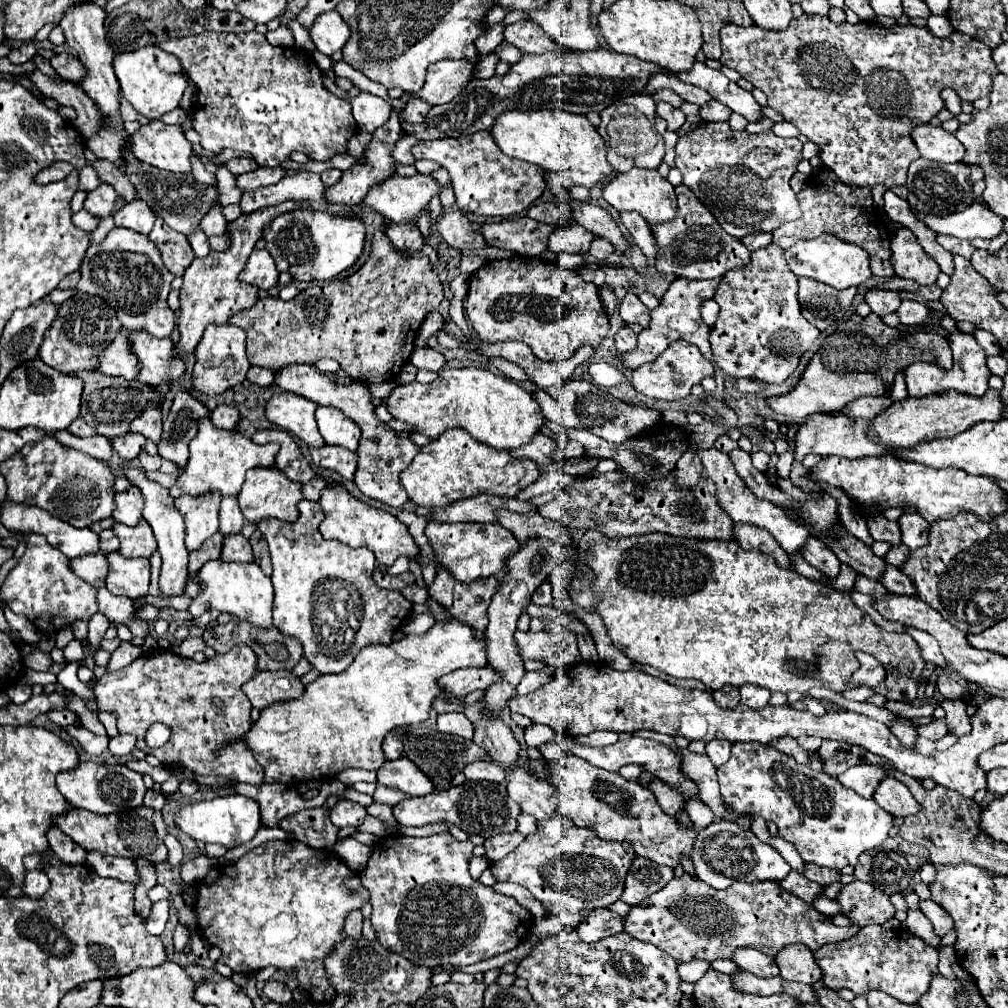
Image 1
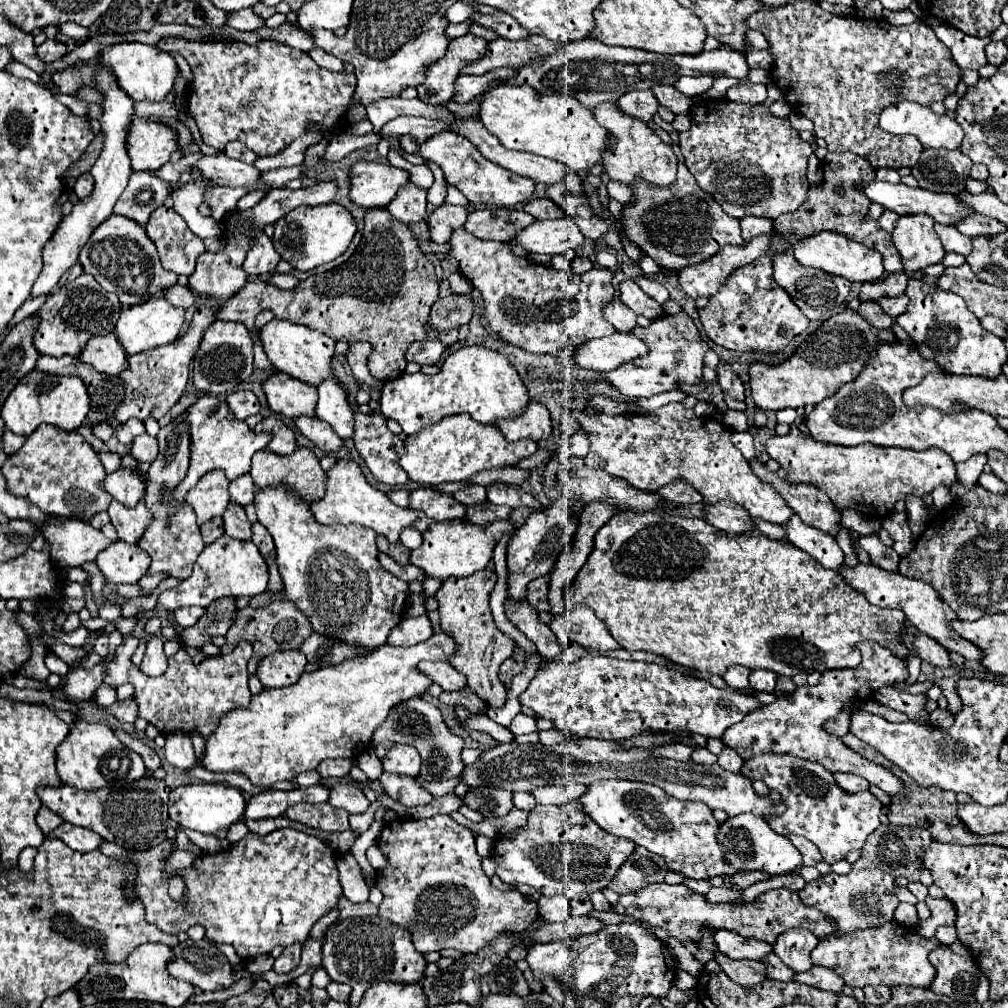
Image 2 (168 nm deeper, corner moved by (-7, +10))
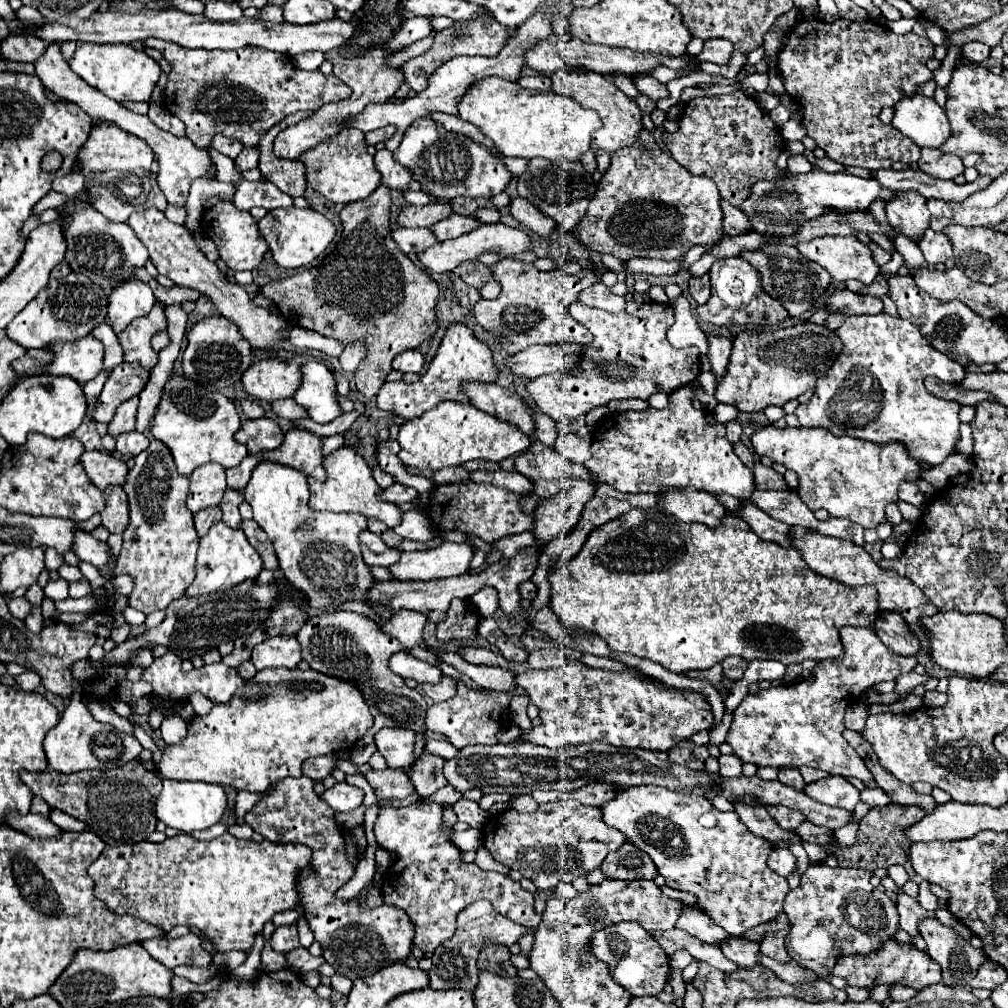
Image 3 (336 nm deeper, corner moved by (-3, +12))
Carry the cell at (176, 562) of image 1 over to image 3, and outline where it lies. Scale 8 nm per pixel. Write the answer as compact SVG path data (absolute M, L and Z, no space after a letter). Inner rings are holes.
M116 575L112 583L114 583L114 589L116 589L120 595L130 595L130 591L134 589L134 581L130 581L128 575Z

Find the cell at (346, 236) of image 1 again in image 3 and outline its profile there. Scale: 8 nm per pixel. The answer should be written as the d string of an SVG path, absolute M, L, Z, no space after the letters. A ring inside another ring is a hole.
M298 207L268 211L268 215L262 221L258 221L258 231L260 237L268 243L268 251L272 253L274 261L284 269L298 269L302 265L312 263L336 235L334 223L328 221L324 215L320 215L314 209Z

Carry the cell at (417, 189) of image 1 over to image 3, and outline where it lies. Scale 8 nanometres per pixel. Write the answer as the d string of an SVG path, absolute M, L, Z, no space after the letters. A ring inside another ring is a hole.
M342 129L328 141L322 141L316 147L304 151L298 161L306 167L306 183L332 203L346 205L350 201L364 199L380 185L374 159L364 147L364 133L358 129Z

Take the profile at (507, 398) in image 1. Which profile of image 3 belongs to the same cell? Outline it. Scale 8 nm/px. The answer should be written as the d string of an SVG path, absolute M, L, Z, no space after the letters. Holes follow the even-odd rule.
M450 323L428 371L416 383L410 383L410 385L404 381L394 381L394 383L382 385L382 389L376 397L378 407L384 411L390 411L394 415L400 415L404 419L414 419L414 417L426 413L428 409L434 409L440 401L468 403L466 395L462 393L462 383L470 381L470 379L486 381L486 383L492 383L498 379L498 369L494 367L492 351L474 337L470 327L466 327L464 323Z

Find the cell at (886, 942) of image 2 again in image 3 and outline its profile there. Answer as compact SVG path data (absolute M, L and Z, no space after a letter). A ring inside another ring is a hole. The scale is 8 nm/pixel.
M888 941L878 953L870 953L866 957L840 957L834 967L834 975L844 977L848 985L868 989L878 983L900 983L914 989L924 989L942 981L940 965L926 951L918 951L914 945L900 945L898 941Z

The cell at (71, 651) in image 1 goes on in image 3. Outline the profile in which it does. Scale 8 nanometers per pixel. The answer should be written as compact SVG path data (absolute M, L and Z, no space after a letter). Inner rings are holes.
M152 439L148 449L138 453L134 461L122 485L130 503L130 523L124 531L118 565L109 576L113 579L116 575L130 575L134 579L130 607L150 615L180 599L190 587L190 581L194 581L198 533L192 513L186 507L188 477L180 477L166 445Z

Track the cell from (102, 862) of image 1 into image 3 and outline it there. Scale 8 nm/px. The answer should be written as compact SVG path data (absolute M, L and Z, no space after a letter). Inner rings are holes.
M10 811L6 813L6 823L30 837L56 837L60 833L60 827L38 813L18 815L18 811Z

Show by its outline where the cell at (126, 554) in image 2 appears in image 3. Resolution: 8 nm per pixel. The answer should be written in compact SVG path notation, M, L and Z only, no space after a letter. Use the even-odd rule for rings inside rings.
M78 529L74 533L74 543L72 543L72 549L74 553L82 559L82 561L88 561L96 567L102 567L110 561L110 549L106 543L102 541L96 541L90 533Z

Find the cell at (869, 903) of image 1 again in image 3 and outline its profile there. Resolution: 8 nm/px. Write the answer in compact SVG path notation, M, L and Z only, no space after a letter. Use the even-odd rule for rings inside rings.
M826 863L822 865L810 865L802 879L800 885L790 891L784 899L784 913L790 923L790 931L786 935L786 951L788 955L802 965L804 969L810 969L818 977L830 977L832 967L836 965L838 957L846 955L866 955L880 951L882 945L890 939L894 939L898 931L898 911L896 903L880 889L876 889L870 883L872 873L866 869L844 869L844 867L828 867Z

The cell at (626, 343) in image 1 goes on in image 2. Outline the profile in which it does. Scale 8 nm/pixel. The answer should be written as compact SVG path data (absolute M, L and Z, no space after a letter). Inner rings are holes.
M614 301L610 305L610 311L606 311L606 319L616 327L618 333L630 333L638 325L636 315L622 301Z

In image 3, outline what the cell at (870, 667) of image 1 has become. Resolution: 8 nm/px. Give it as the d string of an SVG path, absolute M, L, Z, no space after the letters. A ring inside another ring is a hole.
M842 627L840 639L844 655L838 659L818 661L810 679L802 679L792 685L778 685L748 693L738 705L732 717L732 725L726 743L734 747L734 753L744 763L768 765L768 767L812 767L832 775L856 777L860 781L872 781L872 773L866 769L858 753L842 737L844 711L852 699L858 699L870 685L882 681L896 681L898 675L910 673L916 665L916 657L904 657L890 651L872 629L866 627Z

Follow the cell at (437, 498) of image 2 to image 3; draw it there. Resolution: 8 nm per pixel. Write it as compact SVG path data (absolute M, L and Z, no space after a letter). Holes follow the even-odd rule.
M394 483L388 489L382 489L378 497L384 499L384 501L390 501L390 503L400 503L400 501L412 501L412 499L416 499L418 493L416 493L416 489L410 489L410 487Z

